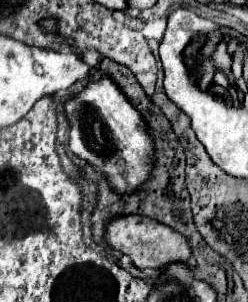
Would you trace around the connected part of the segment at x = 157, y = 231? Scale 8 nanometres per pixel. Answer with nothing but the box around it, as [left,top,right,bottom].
[104,215,190,269]

